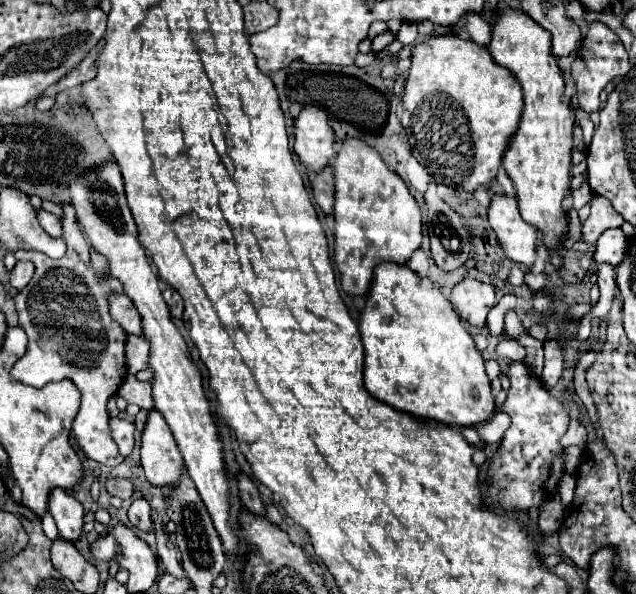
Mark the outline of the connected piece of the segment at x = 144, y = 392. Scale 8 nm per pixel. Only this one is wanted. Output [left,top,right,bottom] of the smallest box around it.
[117,374,153,410]

